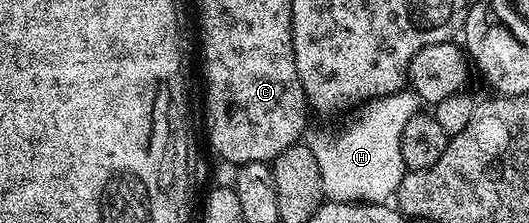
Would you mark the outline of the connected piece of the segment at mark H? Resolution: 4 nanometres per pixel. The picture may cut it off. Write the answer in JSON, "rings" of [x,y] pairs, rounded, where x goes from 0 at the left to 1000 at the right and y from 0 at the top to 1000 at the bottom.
{"rings":[[[762,408],[694,448],[682,475],[677,525],[656,552],[654,578],[609,578],[603,596],[588,592],[582,646],[590,695],[597,695],[597,731],[605,731],[605,803],[609,857],[618,906],[660,901],[664,910],[730,910],[750,870],[762,776],[769,749],[756,695],[756,623],[764,587],[764,552],[792,502],[794,457],[781,408]]]}

